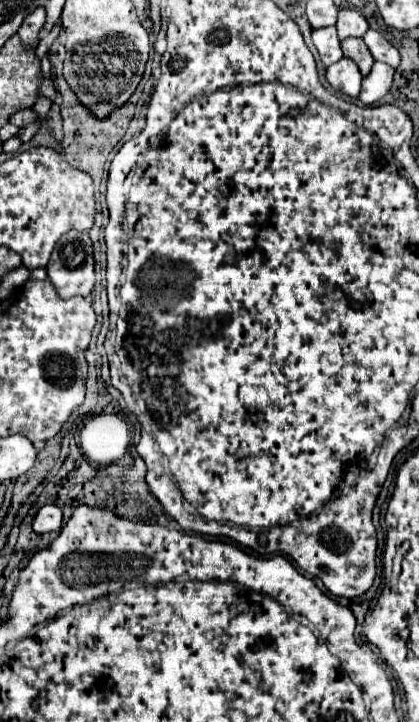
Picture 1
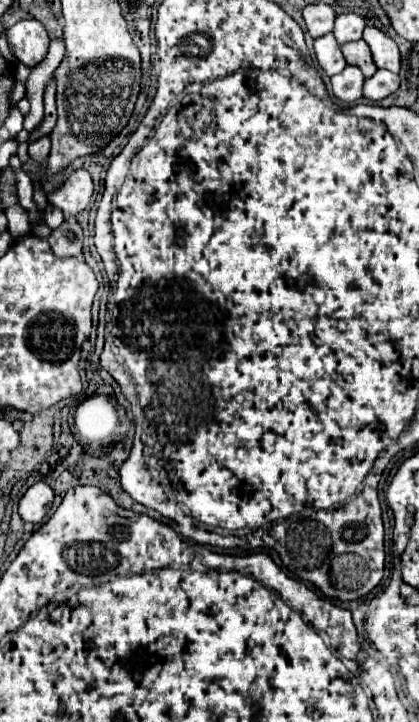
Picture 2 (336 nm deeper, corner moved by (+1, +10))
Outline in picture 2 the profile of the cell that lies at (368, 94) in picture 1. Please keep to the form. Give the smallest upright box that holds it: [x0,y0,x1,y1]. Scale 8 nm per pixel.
[364,70,400,100]

